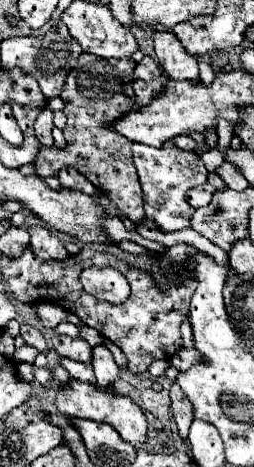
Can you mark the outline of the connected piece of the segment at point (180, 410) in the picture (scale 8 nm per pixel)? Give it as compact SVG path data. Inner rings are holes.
M172 383L172 387L170 387L170 399L172 399L172 415L174 415L174 419L176 419L180 437L182 437L186 445L190 447L188 434L190 423L194 421L192 403L190 403L190 399L186 397L186 393L180 389L178 383Z

